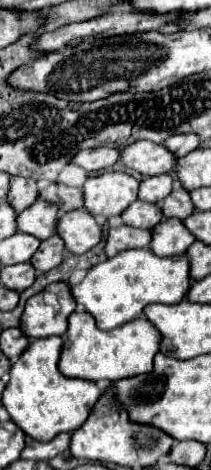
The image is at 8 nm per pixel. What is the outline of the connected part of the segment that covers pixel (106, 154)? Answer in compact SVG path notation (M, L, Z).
M91 148L75 154L73 162L83 166L87 172L99 172L111 168L119 160L119 150L115 148Z

